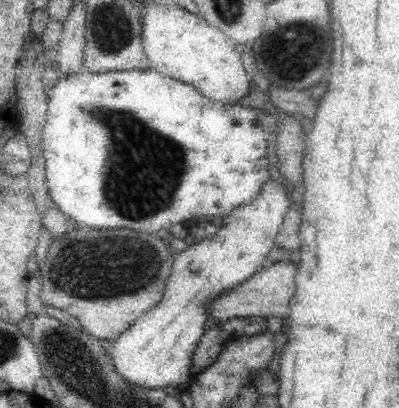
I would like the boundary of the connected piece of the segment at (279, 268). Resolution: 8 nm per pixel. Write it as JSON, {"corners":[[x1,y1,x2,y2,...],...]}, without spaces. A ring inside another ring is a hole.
{"corners":[[291,261,279,262,277,264,266,264,249,282,237,285,229,289,225,296,219,296,209,308,209,317,215,322,222,322,233,318,251,318,261,316,267,320,270,317,280,319,291,318,291,300,295,296,298,266]]}

